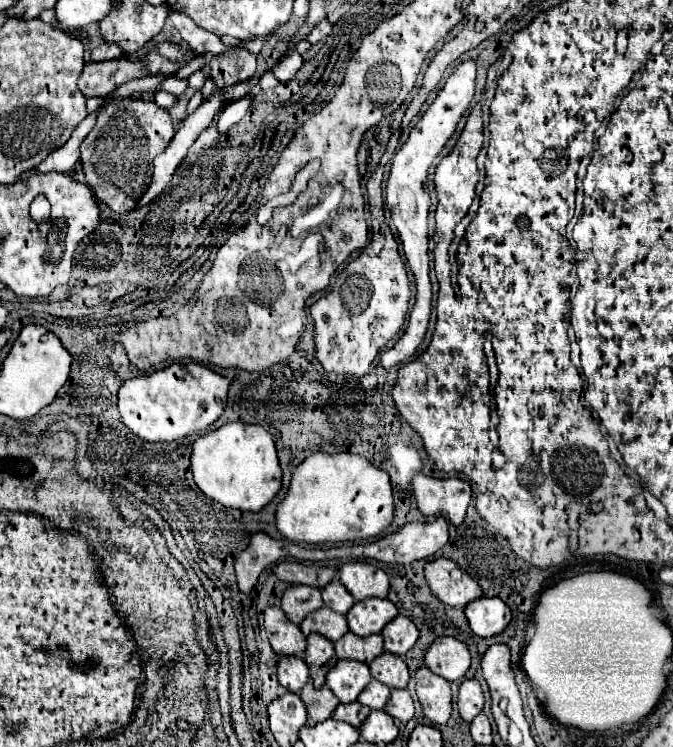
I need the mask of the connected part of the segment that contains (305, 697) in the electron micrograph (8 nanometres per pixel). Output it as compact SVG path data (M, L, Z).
M311 680L305 684L305 688L301 690L299 696L301 696L301 700L303 700L305 706L307 706L307 712L309 712L307 724L309 724L309 726L315 726L317 722L331 718L333 710L335 710L337 704L339 704L339 700L335 698L335 694L333 694L327 686L313 688L313 682L311 682Z

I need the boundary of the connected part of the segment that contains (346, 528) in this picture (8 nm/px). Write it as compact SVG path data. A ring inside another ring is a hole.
M311 454L291 478L287 496L275 512L277 530L299 544L335 544L367 540L383 532L393 520L389 474L357 454Z

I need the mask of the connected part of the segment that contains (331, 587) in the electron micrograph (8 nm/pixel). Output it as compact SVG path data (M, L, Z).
M333 578L331 584L327 584L321 590L321 594L325 598L325 606L339 614L345 614L355 604L355 598L347 592L347 588L343 588L343 584L337 578Z

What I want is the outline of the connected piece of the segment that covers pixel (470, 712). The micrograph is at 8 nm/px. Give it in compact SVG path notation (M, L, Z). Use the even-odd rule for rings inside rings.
M465 680L461 684L459 700L457 700L459 716L465 722L471 722L483 710L483 704L485 704L485 698L483 698L483 690L481 690L479 682L477 680Z

